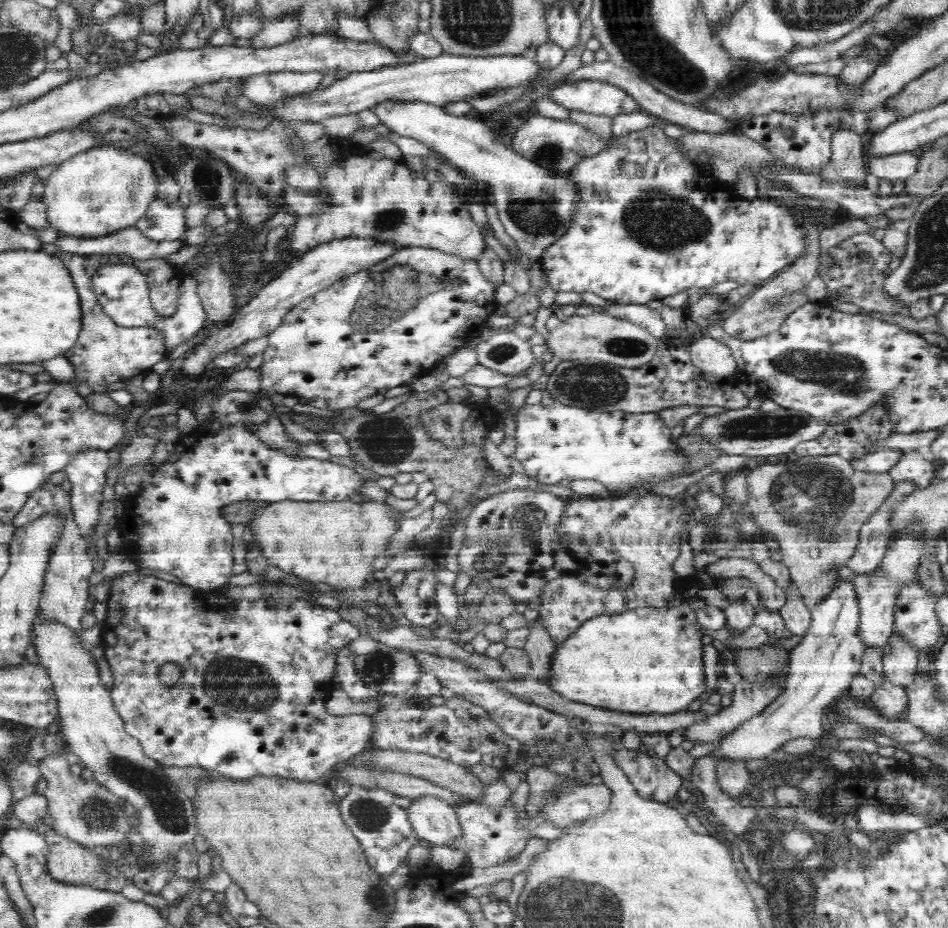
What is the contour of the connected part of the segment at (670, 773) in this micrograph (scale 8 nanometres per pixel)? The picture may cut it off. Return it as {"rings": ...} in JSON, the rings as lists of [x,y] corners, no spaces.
{"rings":[[[644,733],[639,735],[641,737],[641,742],[644,743],[646,747],[651,746],[654,748],[654,754],[656,754],[656,756],[650,757],[639,750],[631,751],[619,746],[614,753],[614,760],[627,774],[631,783],[642,796],[652,798],[658,802],[667,803],[674,798],[674,795],[681,787],[681,777],[665,763],[666,756],[668,756],[668,753],[673,748],[670,746],[668,736],[663,733]]]}

